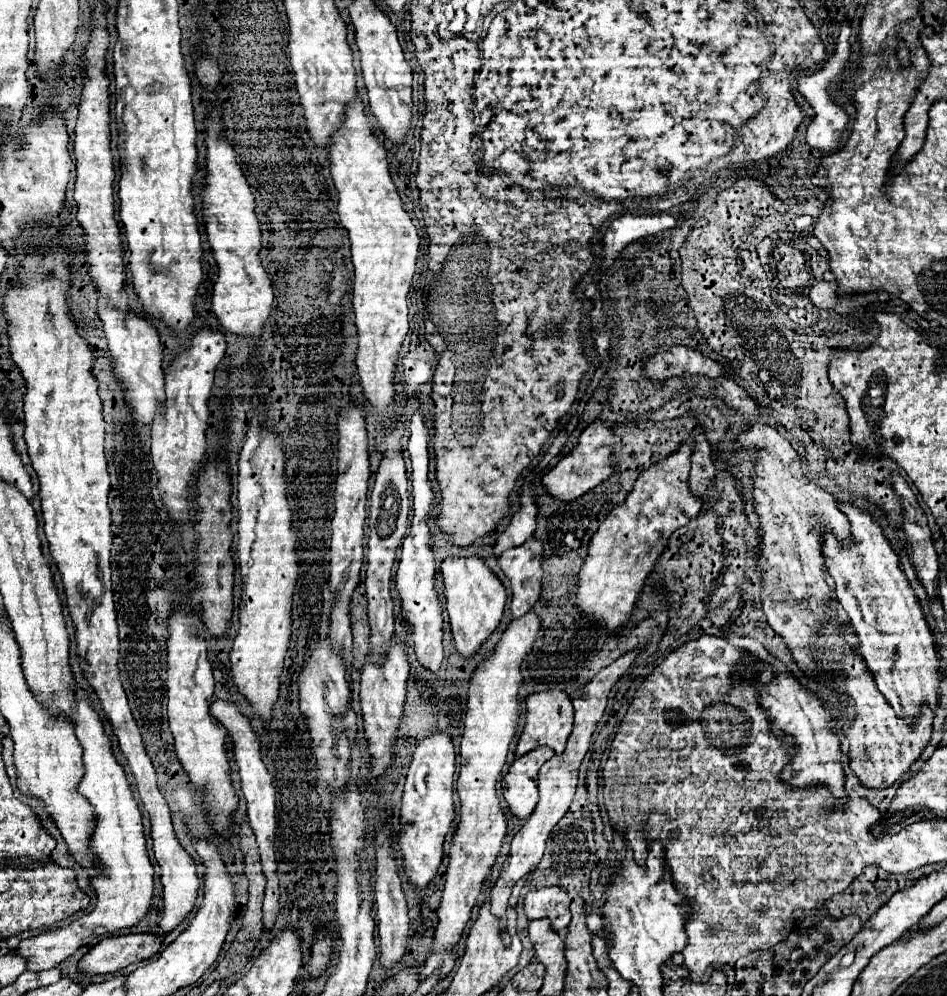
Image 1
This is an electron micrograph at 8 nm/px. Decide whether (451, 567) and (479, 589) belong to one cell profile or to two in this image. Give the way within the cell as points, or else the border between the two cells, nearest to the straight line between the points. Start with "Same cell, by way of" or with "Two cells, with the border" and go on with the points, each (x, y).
Same cell, by way of (476, 589)

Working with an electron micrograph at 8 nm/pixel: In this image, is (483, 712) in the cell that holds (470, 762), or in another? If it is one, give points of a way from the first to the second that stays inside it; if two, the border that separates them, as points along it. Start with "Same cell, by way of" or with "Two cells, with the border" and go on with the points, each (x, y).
Same cell, by way of (483, 760)

